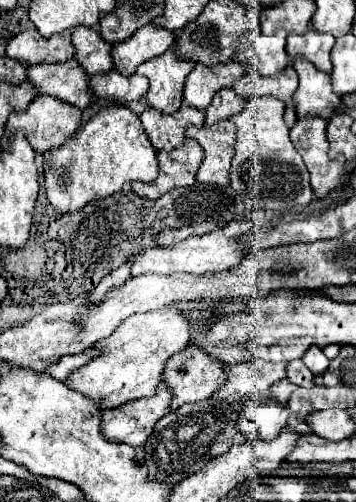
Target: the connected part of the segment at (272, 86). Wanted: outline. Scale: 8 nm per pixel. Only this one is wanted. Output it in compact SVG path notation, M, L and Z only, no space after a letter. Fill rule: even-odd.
M286 66L286 68L276 74L276 76L266 77L260 74L256 76L251 83L249 87L242 87L243 95L240 96L244 98L245 106L246 98L251 95L267 95L280 98L280 100L284 102L284 106L286 106L286 110L284 110L284 120L286 120L286 124L292 128L294 122L296 122L296 112L294 112L294 102L292 102L292 94L294 94L294 90L296 90L296 86L298 86L298 74L296 74L296 70L294 70L292 66Z

